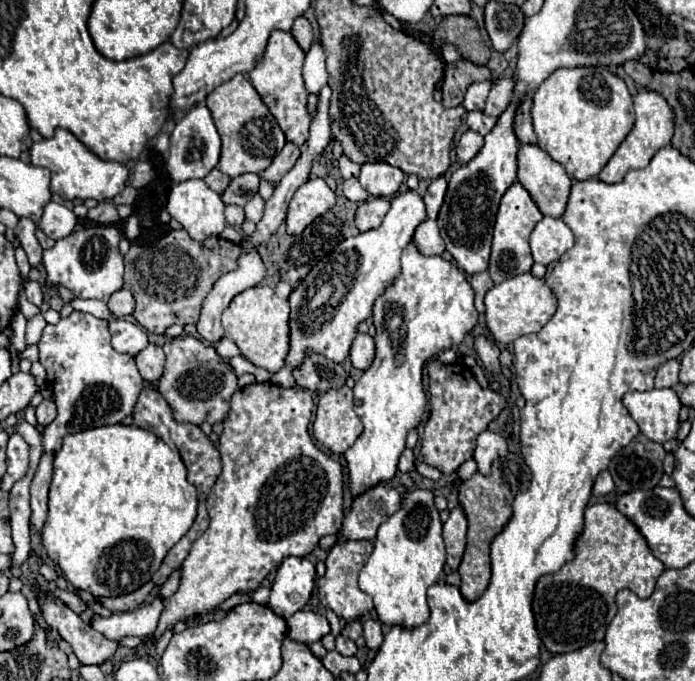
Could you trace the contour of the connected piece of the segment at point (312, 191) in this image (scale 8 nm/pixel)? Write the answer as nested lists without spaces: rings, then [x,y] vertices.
[[[312,178],[302,184],[288,206],[286,226],[288,234],[302,234],[302,230],[318,216],[334,206],[334,192],[322,178]]]

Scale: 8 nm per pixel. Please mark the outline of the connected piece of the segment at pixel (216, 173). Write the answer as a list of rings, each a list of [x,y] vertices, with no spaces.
[[[212,170],[212,172],[204,178],[204,182],[206,182],[214,192],[222,194],[222,192],[228,188],[228,184],[230,184],[230,176],[222,174],[220,170]]]

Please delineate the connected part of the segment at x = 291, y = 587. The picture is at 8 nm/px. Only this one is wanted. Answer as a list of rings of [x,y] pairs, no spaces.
[[[286,558],[272,584],[268,606],[282,618],[290,618],[294,612],[302,610],[312,596],[316,580],[314,564],[308,558]]]

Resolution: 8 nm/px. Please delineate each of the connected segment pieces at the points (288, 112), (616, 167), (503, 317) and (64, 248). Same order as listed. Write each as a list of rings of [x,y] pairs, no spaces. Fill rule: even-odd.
[[[274,30],[270,34],[270,40],[268,40],[268,46],[266,46],[266,52],[264,52],[262,60],[248,74],[252,86],[256,88],[256,92],[264,100],[264,104],[270,108],[270,112],[278,120],[282,132],[286,134],[286,140],[292,140],[298,146],[302,146],[308,140],[310,122],[314,118],[314,114],[308,112],[308,108],[306,108],[308,90],[306,90],[306,84],[304,84],[304,78],[302,78],[304,56],[306,54],[300,50],[298,42],[292,38],[290,32]]]
[[[640,88],[638,94],[634,96],[634,110],[636,110],[636,124],[634,124],[632,132],[626,136],[626,140],[614,152],[614,156],[610,158],[610,162],[598,174],[598,178],[604,180],[604,182],[620,182],[620,178],[628,170],[646,168],[648,162],[652,160],[652,156],[660,148],[664,148],[664,146],[670,144],[670,138],[674,134],[674,110],[672,110],[672,106],[668,104],[668,100],[660,92],[656,92],[652,88]]]
[[[526,272],[494,286],[486,294],[486,326],[492,332],[494,340],[502,344],[510,344],[518,336],[540,332],[548,324],[548,320],[554,316],[556,304],[558,300],[554,296],[554,290],[546,284],[546,280]]]
[[[88,226],[58,240],[50,250],[44,250],[42,266],[48,280],[56,286],[72,290],[78,298],[96,298],[108,302],[108,298],[124,284],[124,258],[118,250],[120,238],[122,234],[114,226]]]

